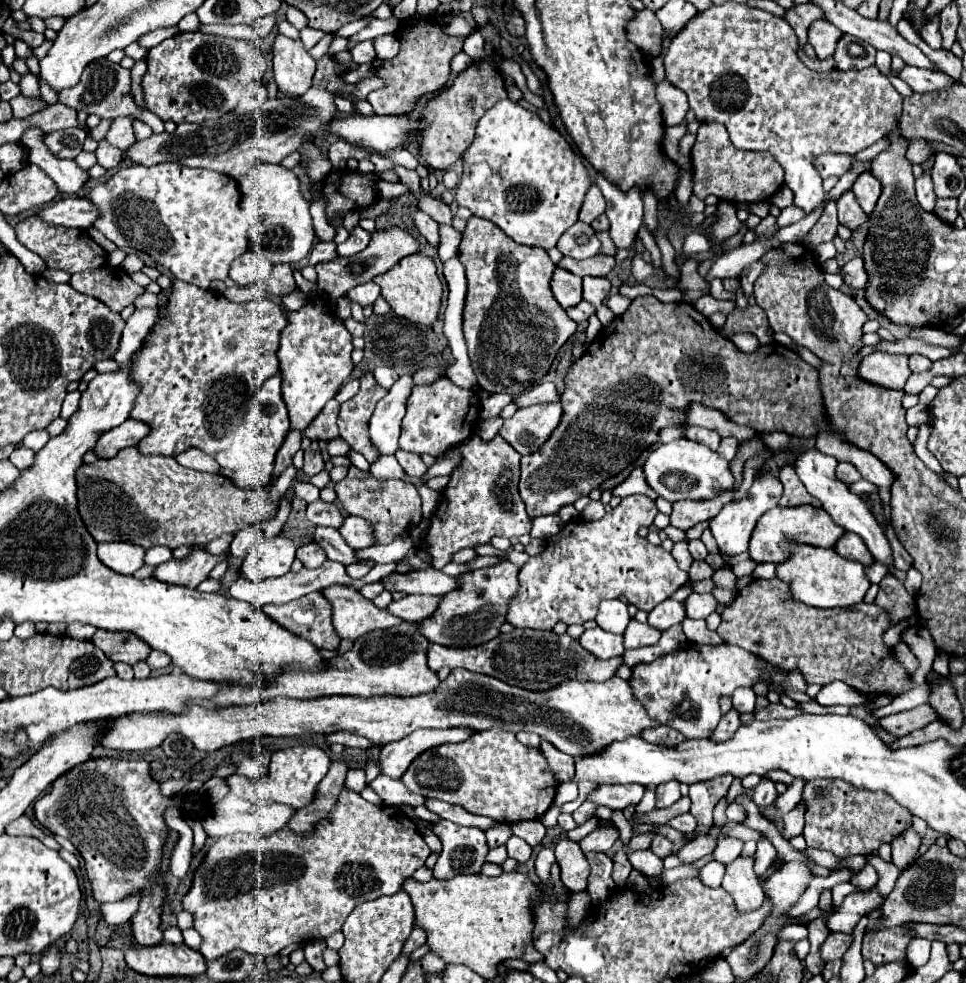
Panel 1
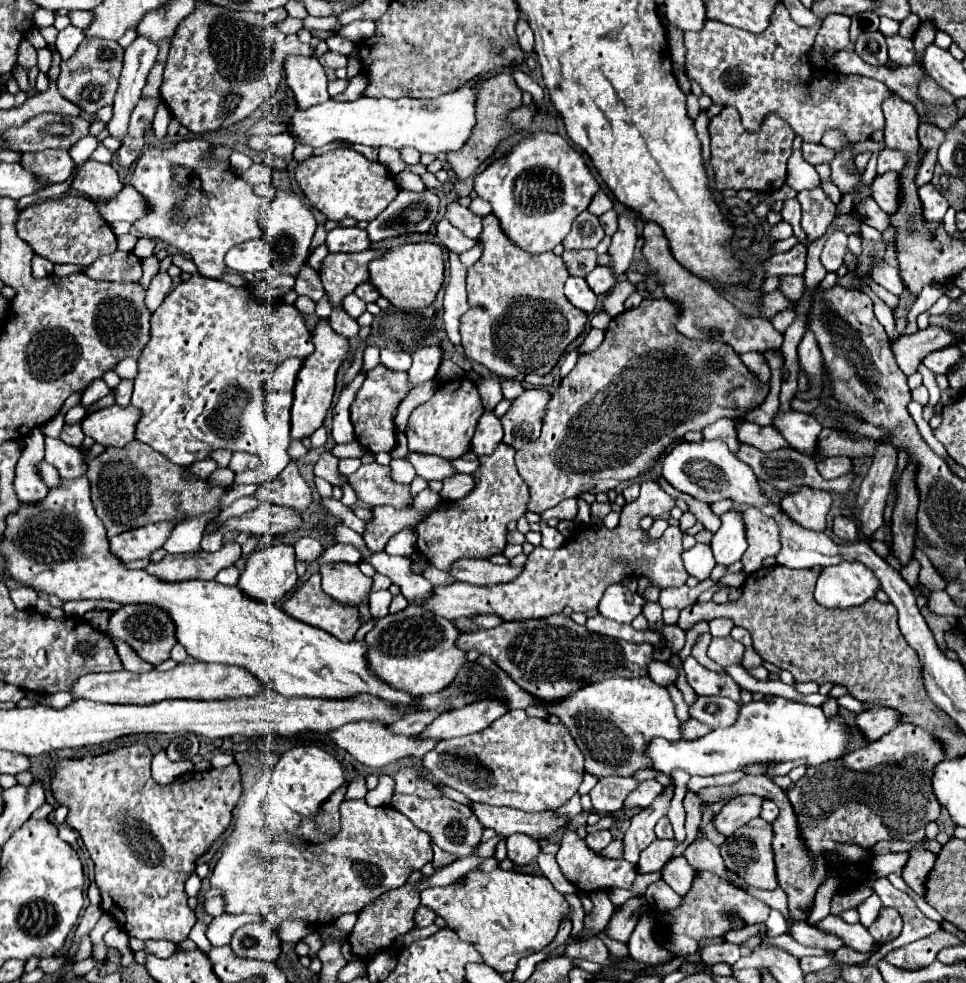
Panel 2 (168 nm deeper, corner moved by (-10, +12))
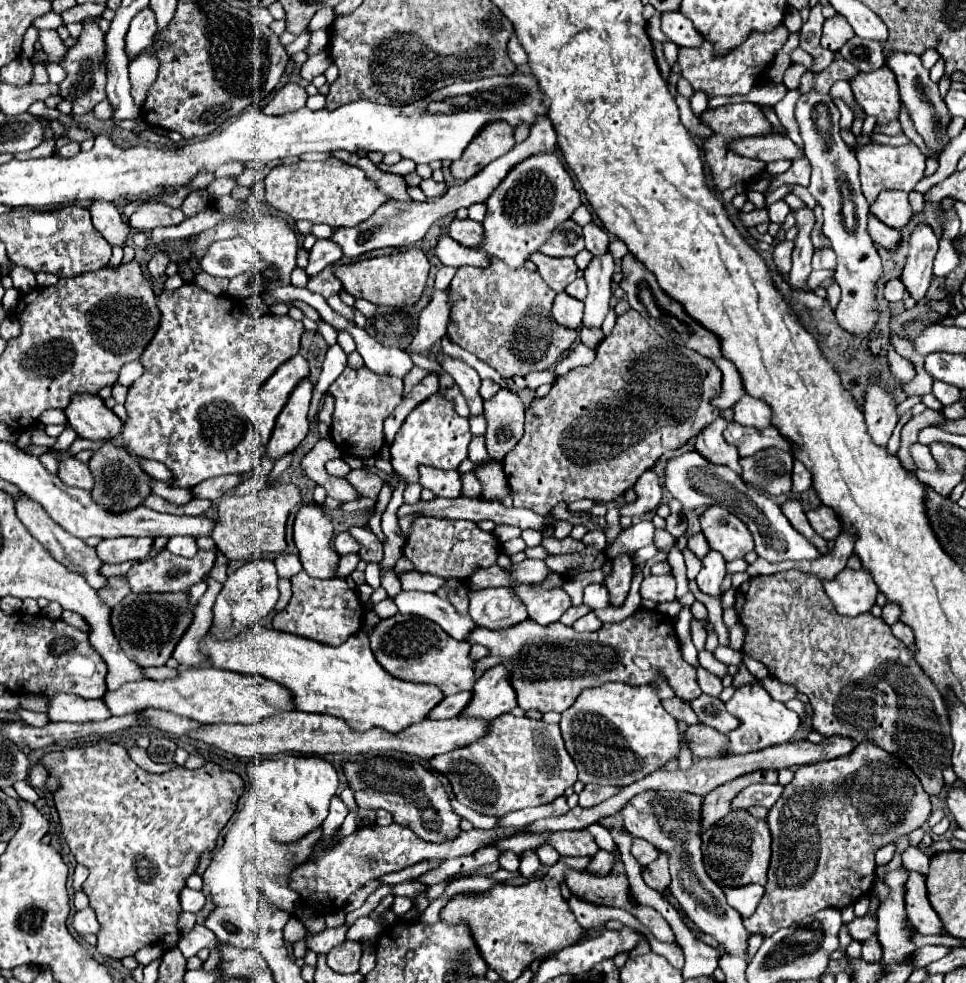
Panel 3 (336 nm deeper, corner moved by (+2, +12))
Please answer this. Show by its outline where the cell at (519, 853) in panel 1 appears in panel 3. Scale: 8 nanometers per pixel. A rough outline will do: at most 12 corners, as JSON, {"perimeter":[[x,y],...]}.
{"perimeter":[[505,851],[499,859],[501,869],[517,871],[519,859],[513,851]]}

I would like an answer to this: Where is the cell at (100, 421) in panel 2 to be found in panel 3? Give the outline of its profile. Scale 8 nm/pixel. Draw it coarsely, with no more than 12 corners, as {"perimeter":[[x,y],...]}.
{"perimeter":[[77,395],[67,423],[81,439],[111,441],[123,421],[99,395]]}

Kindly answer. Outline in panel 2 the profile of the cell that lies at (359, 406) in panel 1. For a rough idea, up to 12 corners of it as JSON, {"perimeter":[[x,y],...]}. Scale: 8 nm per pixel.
{"perimeter":[[377,365],[351,405],[355,437],[369,453],[395,447],[391,409],[407,375]]}

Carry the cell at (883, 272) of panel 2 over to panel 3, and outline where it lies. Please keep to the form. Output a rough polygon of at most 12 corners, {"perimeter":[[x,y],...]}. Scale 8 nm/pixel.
{"perimeter":[[901,279],[887,281],[883,295],[887,301],[901,301],[905,285]]}

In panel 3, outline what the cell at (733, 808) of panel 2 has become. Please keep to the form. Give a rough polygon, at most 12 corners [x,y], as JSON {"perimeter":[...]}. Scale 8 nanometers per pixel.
{"perimeter":[[749,785],[731,809],[763,805],[771,809],[783,793],[783,785]]}

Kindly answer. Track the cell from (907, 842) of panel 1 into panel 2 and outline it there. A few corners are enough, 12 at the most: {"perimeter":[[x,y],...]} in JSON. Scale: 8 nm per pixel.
{"perimeter":[[913,847],[903,867],[903,879],[923,895],[923,883],[935,853]]}

